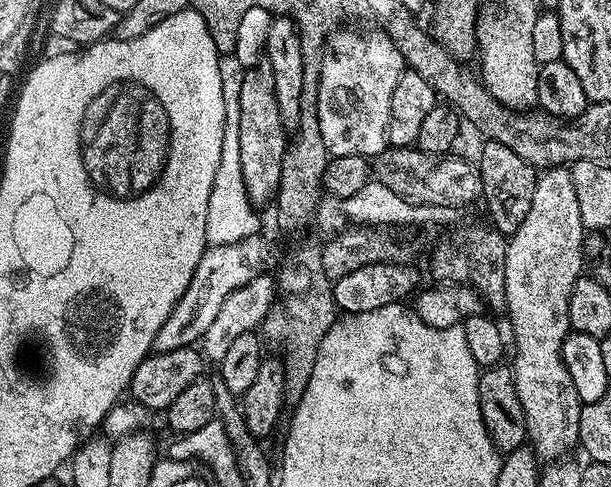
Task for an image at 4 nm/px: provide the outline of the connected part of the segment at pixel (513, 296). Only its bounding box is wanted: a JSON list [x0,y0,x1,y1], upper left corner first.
[505,167,585,462]

